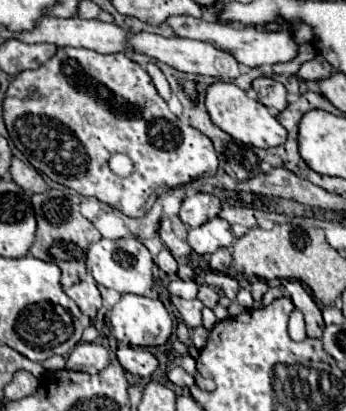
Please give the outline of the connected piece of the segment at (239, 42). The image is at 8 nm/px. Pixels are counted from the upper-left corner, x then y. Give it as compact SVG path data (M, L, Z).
M168 17L166 21L174 35L178 37L186 37L186 39L196 39L196 41L204 41L214 45L220 51L228 51L230 55L234 55L234 59L246 67L262 67L262 65L274 65L274 63L286 63L290 61L296 51L298 45L292 37L292 33L280 29L274 33L256 29L256 27L248 27L248 25L224 25L218 21L208 21L208 19L196 19L196 17Z

